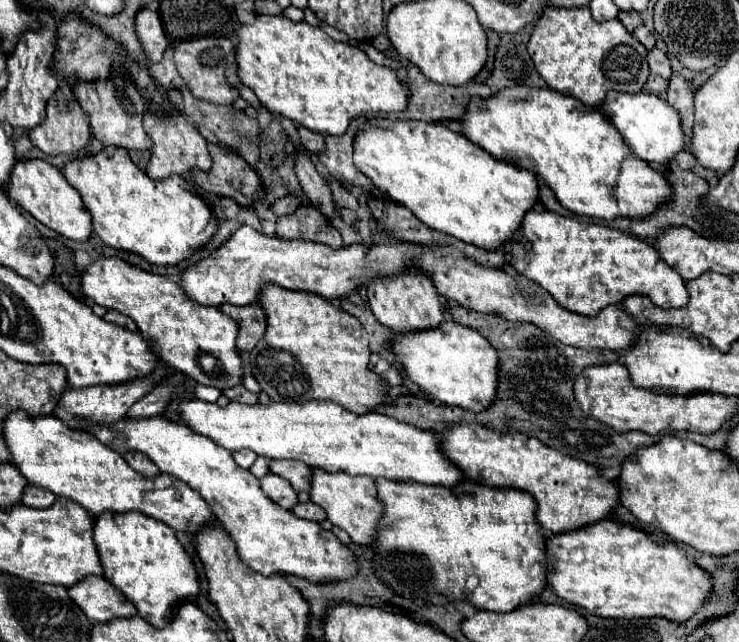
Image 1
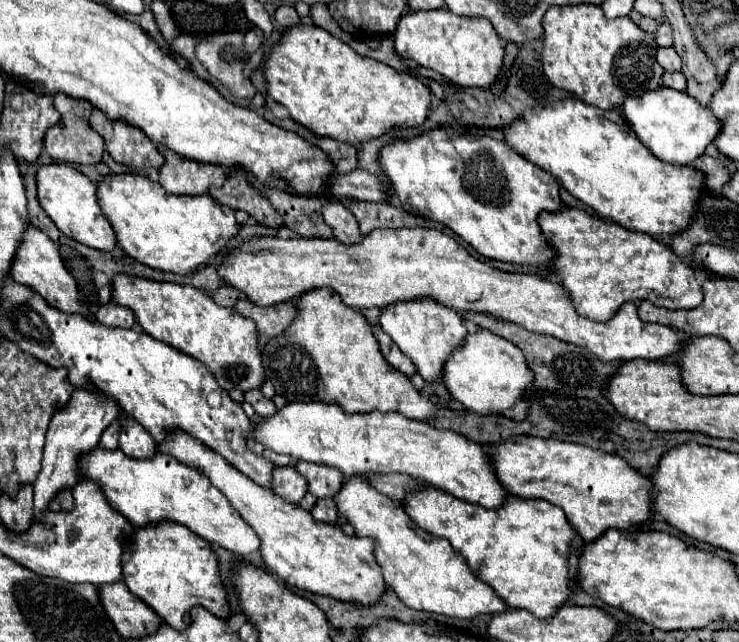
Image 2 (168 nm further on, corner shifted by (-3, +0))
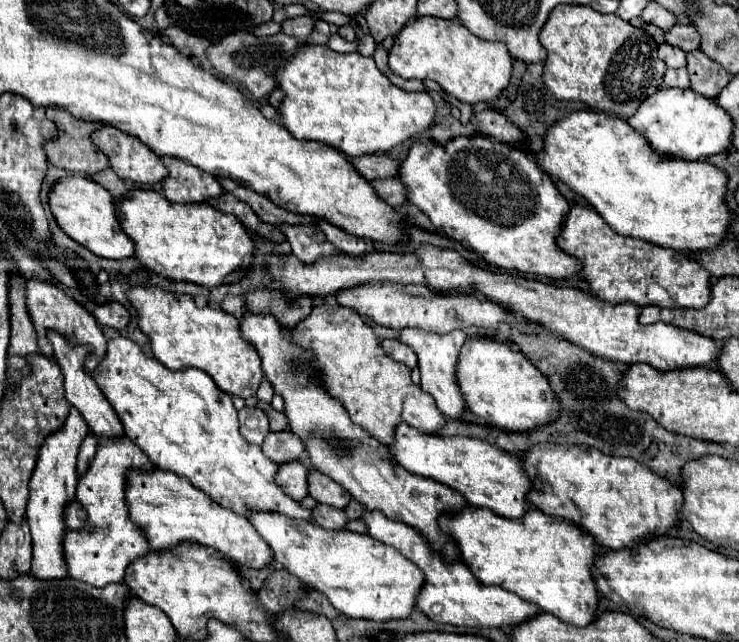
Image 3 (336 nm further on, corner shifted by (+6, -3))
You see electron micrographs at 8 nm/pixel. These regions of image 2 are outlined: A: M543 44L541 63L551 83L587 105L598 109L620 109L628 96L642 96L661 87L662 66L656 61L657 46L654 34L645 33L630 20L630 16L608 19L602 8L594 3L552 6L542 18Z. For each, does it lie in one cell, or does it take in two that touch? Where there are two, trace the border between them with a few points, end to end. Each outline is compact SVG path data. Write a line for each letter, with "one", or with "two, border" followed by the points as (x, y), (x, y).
A: one

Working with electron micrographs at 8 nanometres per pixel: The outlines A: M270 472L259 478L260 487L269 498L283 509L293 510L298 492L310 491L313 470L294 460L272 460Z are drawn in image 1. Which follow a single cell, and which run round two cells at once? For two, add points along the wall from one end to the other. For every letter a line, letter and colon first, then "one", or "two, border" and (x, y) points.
A: two, border (269, 472), (284, 478), (298, 491)

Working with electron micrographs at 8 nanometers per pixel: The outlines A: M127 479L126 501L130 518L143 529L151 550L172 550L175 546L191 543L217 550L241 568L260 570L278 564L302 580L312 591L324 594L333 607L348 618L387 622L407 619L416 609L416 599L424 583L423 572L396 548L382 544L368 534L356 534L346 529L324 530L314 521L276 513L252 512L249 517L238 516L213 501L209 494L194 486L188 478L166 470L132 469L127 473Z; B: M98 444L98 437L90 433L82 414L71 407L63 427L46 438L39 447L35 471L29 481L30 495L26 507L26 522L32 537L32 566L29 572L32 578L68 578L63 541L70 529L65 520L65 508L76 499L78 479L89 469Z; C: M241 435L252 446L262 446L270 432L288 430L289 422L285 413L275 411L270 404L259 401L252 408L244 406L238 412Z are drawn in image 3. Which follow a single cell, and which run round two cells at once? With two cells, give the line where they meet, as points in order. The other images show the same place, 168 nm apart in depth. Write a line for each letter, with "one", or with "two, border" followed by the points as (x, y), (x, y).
A: two, border (248, 517), (258, 534), (273, 552), (275, 563)
B: two, border (89, 432), (80, 443), (75, 462), (76, 476), (78, 478)
C: two, border (258, 405), (267, 412), (270, 431)

